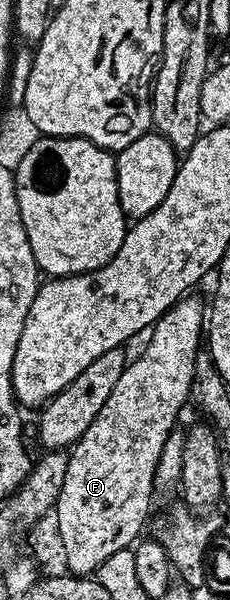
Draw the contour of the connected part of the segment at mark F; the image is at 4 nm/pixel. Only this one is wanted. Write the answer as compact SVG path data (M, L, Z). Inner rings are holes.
M189 293L179 299L163 317L152 324L148 343L138 359L133 358L102 410L89 429L73 444L68 456L64 484L56 501L58 527L65 546L68 571L77 577L91 576L111 554L127 550L140 536L155 496L155 471L169 433L177 426L178 415L189 402L195 362L206 331L206 303Z

